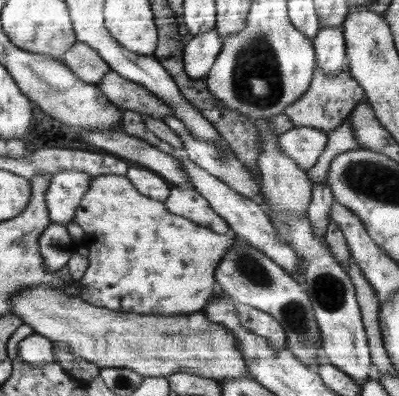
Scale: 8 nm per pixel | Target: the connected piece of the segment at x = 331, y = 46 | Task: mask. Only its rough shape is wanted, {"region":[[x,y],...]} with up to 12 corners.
{"region":[[343,26],[322,27],[312,40],[317,68],[330,77],[348,69]]}

